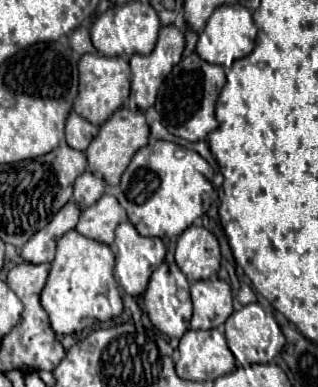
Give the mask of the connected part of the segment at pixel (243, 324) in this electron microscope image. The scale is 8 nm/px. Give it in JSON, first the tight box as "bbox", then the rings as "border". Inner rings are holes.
{"bbox":[225,303,285,367],"border":[[[259,303],[241,307],[225,321],[225,339],[227,339],[227,345],[235,357],[237,367],[269,363],[285,345],[285,337],[279,329],[275,317],[265,313]]]}

